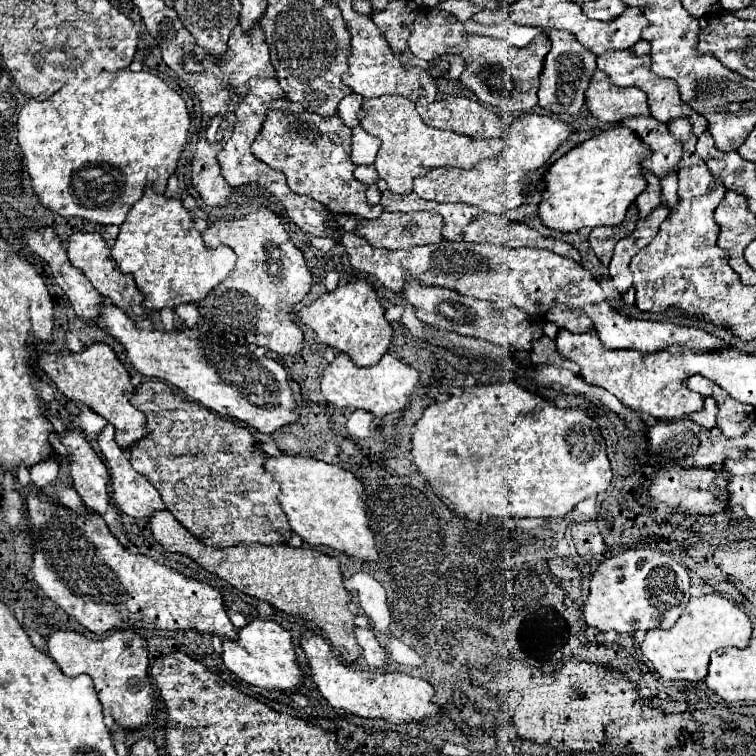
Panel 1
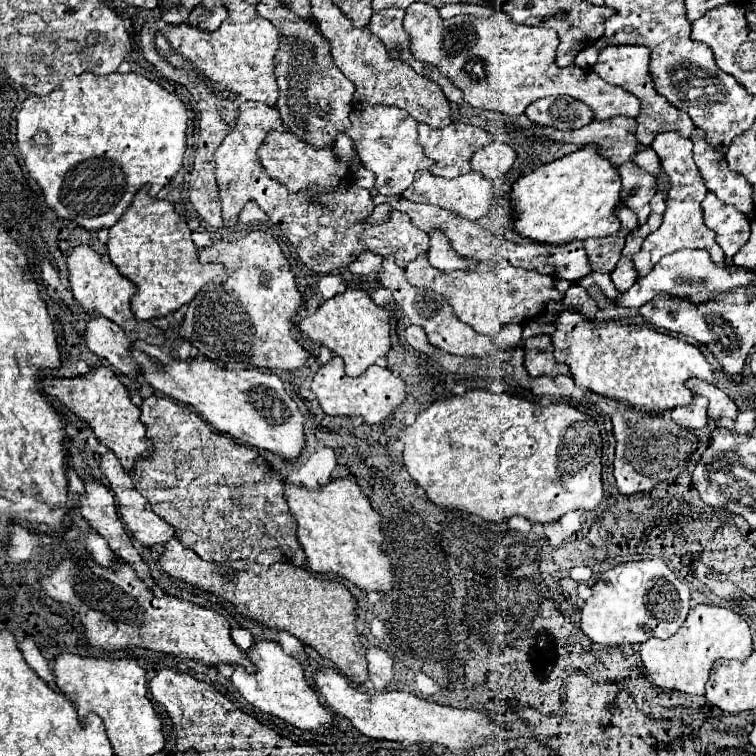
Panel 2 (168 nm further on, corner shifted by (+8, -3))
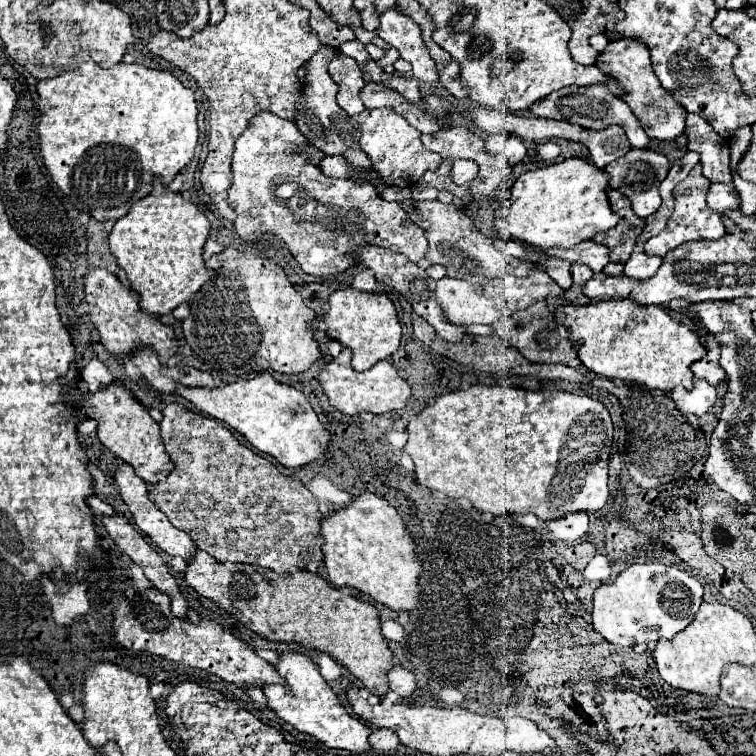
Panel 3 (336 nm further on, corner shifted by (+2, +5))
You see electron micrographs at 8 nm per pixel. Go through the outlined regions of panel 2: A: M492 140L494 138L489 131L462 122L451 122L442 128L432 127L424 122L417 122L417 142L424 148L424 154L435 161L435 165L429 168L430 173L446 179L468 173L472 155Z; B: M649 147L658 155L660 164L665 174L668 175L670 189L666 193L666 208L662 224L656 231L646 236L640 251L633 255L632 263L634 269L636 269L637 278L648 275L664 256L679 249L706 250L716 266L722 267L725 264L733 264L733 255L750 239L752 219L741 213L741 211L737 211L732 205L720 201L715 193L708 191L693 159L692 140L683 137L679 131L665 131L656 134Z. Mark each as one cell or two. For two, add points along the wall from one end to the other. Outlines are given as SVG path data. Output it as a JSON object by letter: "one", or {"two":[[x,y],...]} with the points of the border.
{"A":"one","B":{"two":[[708,191],[700,204],[703,222],[714,232],[715,242],[721,248],[725,263]]}}

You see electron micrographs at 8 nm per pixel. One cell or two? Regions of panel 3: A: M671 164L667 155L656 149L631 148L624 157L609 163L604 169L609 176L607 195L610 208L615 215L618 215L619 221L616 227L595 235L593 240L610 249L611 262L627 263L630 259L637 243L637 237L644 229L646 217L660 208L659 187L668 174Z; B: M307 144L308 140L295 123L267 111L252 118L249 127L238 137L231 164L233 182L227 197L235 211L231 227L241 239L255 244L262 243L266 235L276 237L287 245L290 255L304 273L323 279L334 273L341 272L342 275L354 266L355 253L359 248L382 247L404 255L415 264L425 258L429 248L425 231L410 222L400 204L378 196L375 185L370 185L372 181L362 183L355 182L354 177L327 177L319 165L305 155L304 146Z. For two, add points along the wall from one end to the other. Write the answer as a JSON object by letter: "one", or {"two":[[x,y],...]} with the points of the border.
{"A":{"two":[[609,188],[619,190],[629,200],[631,208],[644,220]]},"B":"one"}

